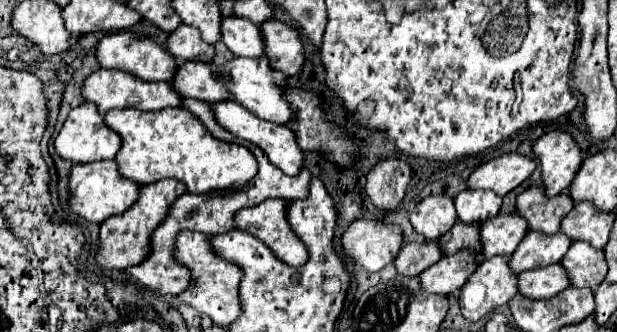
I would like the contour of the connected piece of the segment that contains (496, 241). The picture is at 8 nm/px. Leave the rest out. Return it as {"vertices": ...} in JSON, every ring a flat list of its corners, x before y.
{"vertices":[[498,214,480,226,482,256,510,256,528,232,528,224,518,214]]}

